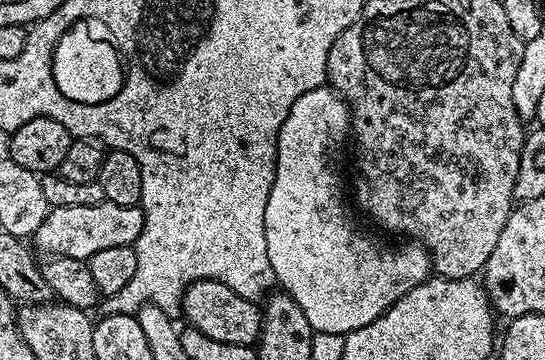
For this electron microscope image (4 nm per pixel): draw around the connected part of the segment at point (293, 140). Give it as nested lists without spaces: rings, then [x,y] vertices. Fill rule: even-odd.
[[[322,86],[315,90],[307,90],[303,98],[291,106],[287,118],[277,135],[277,165],[275,166],[275,182],[271,186],[271,194],[267,198],[267,210],[265,211],[265,233],[267,234],[267,258],[271,262],[273,279],[278,285],[282,284],[284,295],[290,296],[303,310],[303,315],[307,317],[307,322],[311,322],[314,333],[322,332],[323,334],[339,334],[348,336],[349,333],[367,326],[367,322],[375,322],[375,318],[383,315],[387,309],[403,294],[415,290],[424,280],[430,279],[431,265],[429,263],[429,253],[420,246],[409,246],[413,248],[384,248],[381,244],[376,244],[351,217],[345,213],[345,196],[341,193],[341,176],[337,173],[337,155],[341,152],[341,147],[348,141],[351,136],[351,121],[349,119],[349,107],[345,104],[345,99],[338,96],[332,87]]]

